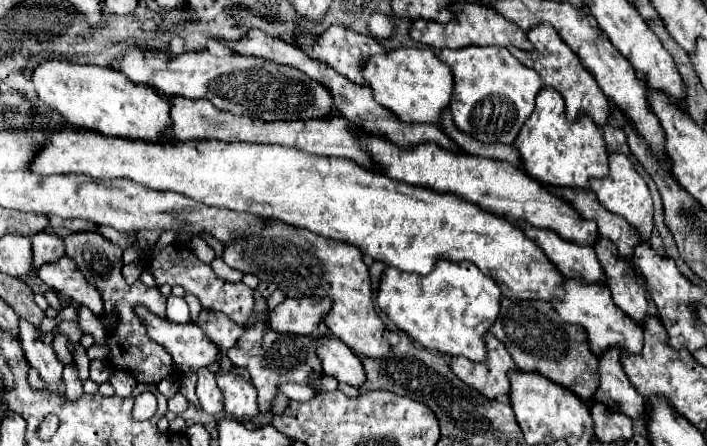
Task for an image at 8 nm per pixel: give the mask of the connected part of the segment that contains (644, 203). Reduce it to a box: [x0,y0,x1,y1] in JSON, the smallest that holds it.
[590,153,654,241]

